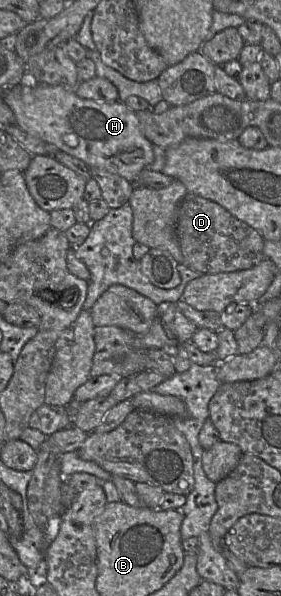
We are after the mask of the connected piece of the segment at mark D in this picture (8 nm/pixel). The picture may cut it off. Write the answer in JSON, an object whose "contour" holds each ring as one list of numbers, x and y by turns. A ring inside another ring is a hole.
{"contour":[[187,193,177,214,175,232,184,265,202,274,248,270,264,260,262,235,214,201]]}

